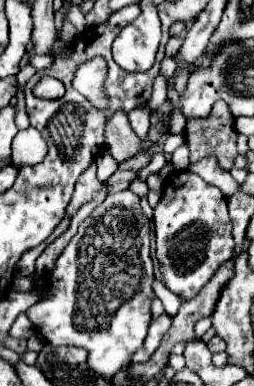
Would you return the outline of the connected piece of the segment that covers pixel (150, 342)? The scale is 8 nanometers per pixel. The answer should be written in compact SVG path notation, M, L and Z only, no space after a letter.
M161 314L157 320L151 320L151 324L149 324L149 334L147 334L147 338L145 338L143 350L141 350L141 352L137 350L137 352L133 354L133 364L147 362L147 360L153 356L155 348L159 346L161 338L163 338L163 334L169 330L169 326L171 326L171 316L167 316L167 314Z

